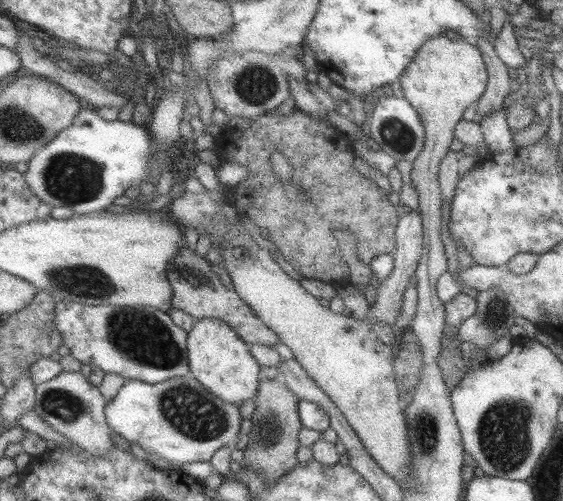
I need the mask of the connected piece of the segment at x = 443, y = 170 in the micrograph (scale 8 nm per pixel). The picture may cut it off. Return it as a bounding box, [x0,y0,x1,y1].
[437,150,478,204]

